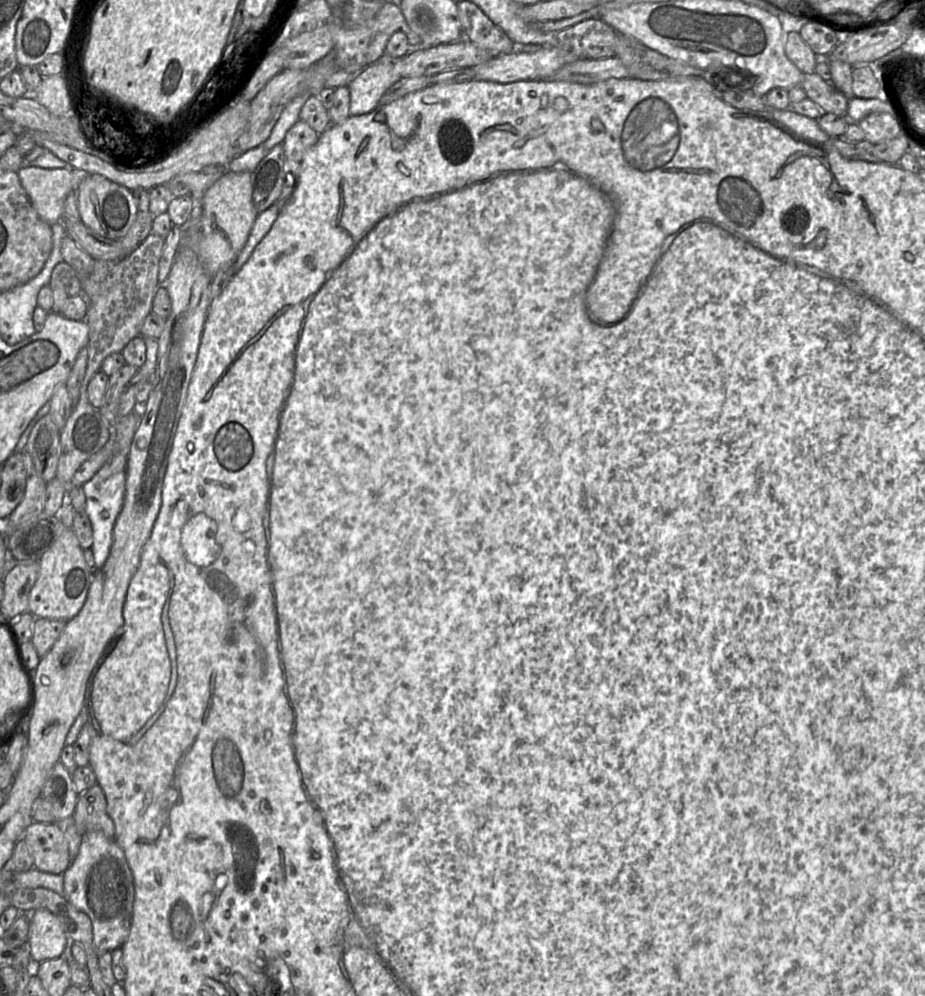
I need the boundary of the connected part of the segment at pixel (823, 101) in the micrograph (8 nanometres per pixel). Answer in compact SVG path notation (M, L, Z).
M814 73L804 74L801 88L808 99L813 101L823 113L846 116L849 99L838 91L832 83L826 82Z

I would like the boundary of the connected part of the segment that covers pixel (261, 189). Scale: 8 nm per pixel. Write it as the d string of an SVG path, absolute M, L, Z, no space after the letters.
M276 144L251 172L252 201L258 213L273 205L282 190L284 149Z

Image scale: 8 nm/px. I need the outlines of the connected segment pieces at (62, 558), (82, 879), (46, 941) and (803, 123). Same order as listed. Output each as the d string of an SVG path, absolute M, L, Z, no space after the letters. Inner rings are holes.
M66 506L60 513L64 524L64 531L38 560L38 576L28 595L28 611L35 617L68 621L80 612L87 599L93 574L86 565L83 549L72 529L73 512L75 512L73 509Z
M100 831L82 834L79 852L63 873L64 896L88 916L93 929L93 945L99 956L122 948L131 927L134 903L134 880L124 851Z
M41 908L29 913L27 949L33 964L59 957L69 958L70 941L61 923L49 910Z
M791 109L771 110L771 116L796 136L813 143L830 142L831 137L822 131L815 119L797 114Z

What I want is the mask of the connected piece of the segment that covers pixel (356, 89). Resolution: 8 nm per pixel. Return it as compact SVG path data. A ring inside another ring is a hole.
M385 54L361 70L349 83L350 116L369 113L379 106L386 90L402 77L396 71L395 58Z

